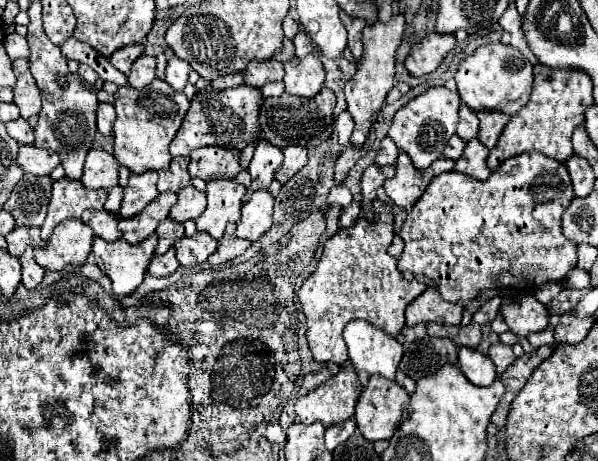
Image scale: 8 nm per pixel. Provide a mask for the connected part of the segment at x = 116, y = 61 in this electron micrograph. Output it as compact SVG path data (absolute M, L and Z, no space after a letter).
M133 43L131 47L123 47L123 49L115 51L115 53L109 57L109 61L111 61L111 65L113 65L115 69L119 69L121 73L127 75L129 69L131 69L131 65L133 65L133 61L135 61L141 53L143 53L143 45Z

